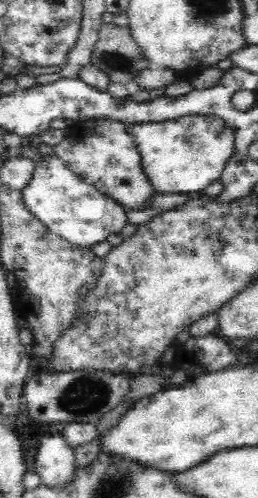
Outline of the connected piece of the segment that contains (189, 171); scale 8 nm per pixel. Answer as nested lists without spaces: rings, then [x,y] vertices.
[[[214,114],[188,115],[173,120],[125,124],[125,130],[136,144],[142,171],[156,194],[196,193],[218,181],[234,153],[233,131]]]

